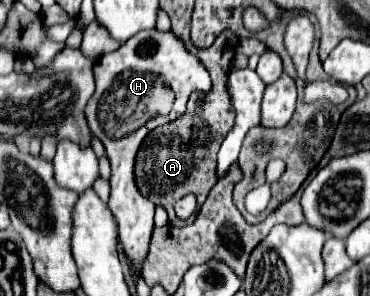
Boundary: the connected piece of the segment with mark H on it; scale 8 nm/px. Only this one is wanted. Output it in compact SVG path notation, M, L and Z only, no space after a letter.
M157 29L141 31L123 43L121 49L101 55L93 65L93 75L95 93L85 105L85 119L91 133L103 141L111 163L109 207L119 223L119 243L123 255L131 263L133 273L141 275L153 233L155 205L141 197L135 187L133 165L137 149L151 129L181 117L189 95L193 91L207 93L211 81L207 69L203 69L197 57L189 55L175 35L161 33Z

